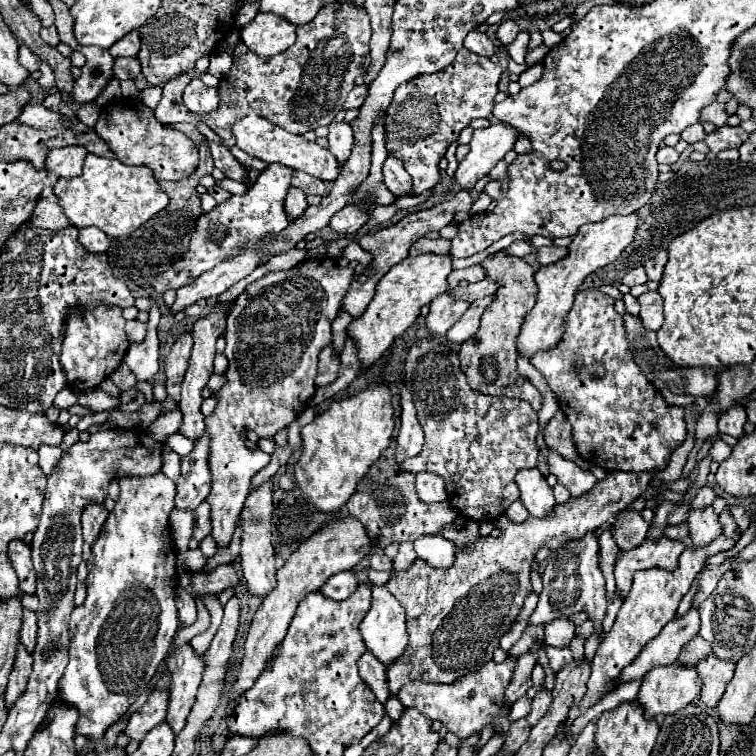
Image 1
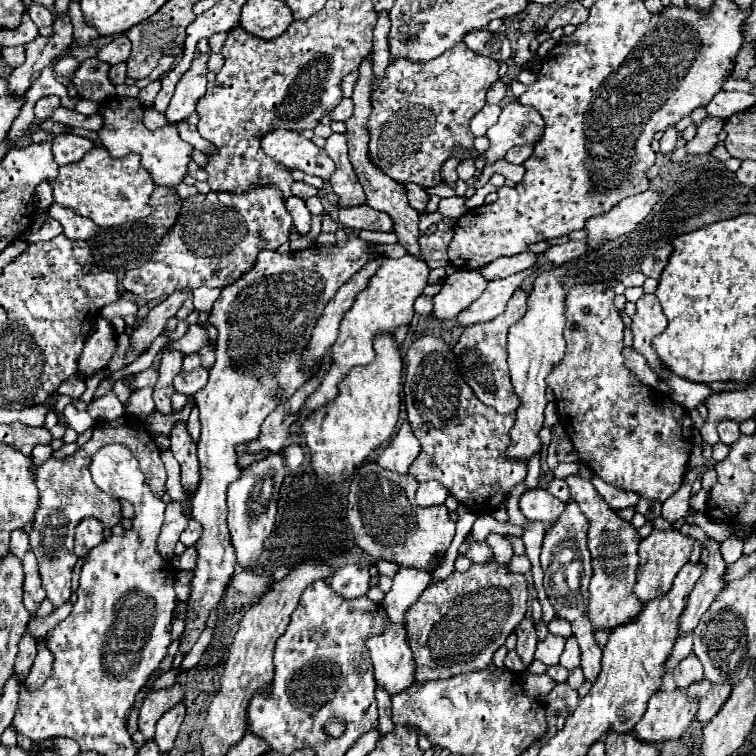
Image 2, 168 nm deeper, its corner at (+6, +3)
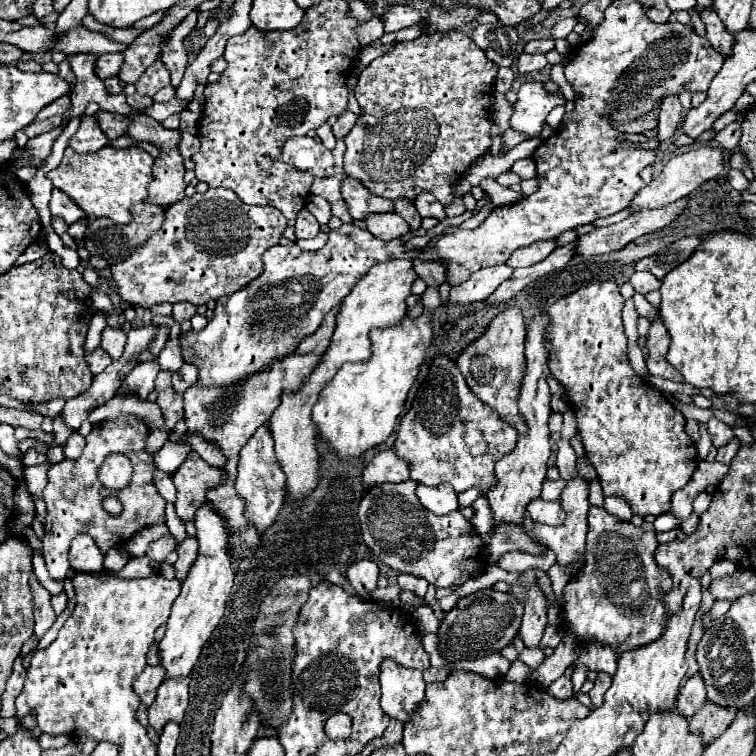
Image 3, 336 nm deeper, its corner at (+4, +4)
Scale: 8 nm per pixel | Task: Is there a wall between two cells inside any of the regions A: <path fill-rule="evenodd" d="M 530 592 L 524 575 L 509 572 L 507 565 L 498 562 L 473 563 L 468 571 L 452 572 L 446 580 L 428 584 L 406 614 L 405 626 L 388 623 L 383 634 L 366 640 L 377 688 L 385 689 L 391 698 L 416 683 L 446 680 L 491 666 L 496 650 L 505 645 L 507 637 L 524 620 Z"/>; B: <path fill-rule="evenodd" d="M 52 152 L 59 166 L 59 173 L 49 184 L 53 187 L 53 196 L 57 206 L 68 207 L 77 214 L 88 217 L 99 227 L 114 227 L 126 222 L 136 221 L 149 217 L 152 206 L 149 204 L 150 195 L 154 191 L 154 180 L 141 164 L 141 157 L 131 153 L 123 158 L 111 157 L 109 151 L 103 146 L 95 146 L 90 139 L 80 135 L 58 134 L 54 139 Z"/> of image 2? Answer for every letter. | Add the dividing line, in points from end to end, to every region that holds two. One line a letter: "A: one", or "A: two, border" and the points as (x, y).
A: two, border (405, 626), (406, 641), (412, 651), (415, 664), (414, 676), (416, 682)
B: two, border (95, 146), (90, 148), (76, 162), (59, 166)

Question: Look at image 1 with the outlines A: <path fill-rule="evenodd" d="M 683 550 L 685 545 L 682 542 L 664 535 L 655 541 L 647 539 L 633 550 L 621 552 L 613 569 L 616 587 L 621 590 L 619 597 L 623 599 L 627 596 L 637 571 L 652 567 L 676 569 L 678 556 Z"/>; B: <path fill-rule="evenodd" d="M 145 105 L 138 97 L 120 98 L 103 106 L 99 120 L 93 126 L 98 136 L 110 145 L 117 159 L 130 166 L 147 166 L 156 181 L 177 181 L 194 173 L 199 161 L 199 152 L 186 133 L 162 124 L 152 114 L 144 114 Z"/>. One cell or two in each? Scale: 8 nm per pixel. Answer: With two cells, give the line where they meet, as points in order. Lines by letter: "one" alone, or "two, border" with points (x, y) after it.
A: one
B: one

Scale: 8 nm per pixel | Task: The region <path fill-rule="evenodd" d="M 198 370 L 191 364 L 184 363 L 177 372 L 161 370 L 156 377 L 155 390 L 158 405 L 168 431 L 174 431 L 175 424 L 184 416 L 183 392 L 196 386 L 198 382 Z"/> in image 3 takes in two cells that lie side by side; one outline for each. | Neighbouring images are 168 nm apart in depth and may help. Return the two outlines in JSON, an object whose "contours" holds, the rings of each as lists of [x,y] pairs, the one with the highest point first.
{"contours":[[[[184,363],[177,372],[172,373],[172,387],[179,394],[183,394],[186,389],[196,386],[198,382],[198,370],[191,364]]],[[[169,370],[160,371],[153,391],[157,394],[155,403],[162,411],[166,430],[175,432],[175,424],[184,416],[183,394],[179,394],[172,387],[172,373]]]]}

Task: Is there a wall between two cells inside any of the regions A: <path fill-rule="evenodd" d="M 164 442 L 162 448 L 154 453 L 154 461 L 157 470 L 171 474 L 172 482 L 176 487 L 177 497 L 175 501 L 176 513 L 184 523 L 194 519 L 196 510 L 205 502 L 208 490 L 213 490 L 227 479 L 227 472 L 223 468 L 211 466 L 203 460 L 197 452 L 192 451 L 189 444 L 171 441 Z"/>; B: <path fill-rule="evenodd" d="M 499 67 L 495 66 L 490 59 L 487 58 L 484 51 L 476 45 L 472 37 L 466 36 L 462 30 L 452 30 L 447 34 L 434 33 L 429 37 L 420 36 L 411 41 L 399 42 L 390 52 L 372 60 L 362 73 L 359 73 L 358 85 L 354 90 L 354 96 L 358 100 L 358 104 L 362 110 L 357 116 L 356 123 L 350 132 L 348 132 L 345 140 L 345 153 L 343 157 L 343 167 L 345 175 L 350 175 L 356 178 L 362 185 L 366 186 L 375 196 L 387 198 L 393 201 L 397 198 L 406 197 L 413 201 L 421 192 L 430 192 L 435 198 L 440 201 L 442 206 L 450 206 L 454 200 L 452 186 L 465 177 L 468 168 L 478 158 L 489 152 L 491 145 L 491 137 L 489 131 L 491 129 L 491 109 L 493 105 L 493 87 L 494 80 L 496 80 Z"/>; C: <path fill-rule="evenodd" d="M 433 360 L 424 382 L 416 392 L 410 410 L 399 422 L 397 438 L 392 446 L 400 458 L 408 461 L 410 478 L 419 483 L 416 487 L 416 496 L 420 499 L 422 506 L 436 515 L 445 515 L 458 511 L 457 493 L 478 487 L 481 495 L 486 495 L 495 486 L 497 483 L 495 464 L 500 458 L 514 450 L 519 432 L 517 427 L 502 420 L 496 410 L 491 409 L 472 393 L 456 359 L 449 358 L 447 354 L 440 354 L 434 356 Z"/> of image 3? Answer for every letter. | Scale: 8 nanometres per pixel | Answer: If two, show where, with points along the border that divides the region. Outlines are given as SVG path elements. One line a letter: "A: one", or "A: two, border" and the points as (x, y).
A: two, border (191, 450), (174, 471), (173, 475)
B: one
C: two, border (419, 484), (431, 486), (446, 482), (451, 485), (456, 493)

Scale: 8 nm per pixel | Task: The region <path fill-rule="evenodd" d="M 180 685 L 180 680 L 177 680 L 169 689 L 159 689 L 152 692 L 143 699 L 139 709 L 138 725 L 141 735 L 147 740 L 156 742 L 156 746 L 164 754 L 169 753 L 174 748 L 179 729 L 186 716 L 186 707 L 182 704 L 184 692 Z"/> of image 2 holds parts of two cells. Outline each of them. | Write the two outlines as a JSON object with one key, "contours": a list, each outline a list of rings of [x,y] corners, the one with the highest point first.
{"contours":[[[[177,680],[169,689],[159,689],[143,699],[139,709],[138,725],[145,739],[153,740],[155,727],[160,717],[183,702],[184,692],[180,685],[180,680]]],[[[178,704],[168,710],[160,720],[157,721],[153,741],[160,748],[160,752],[167,754],[174,748],[181,724],[186,716],[184,704]]]]}

